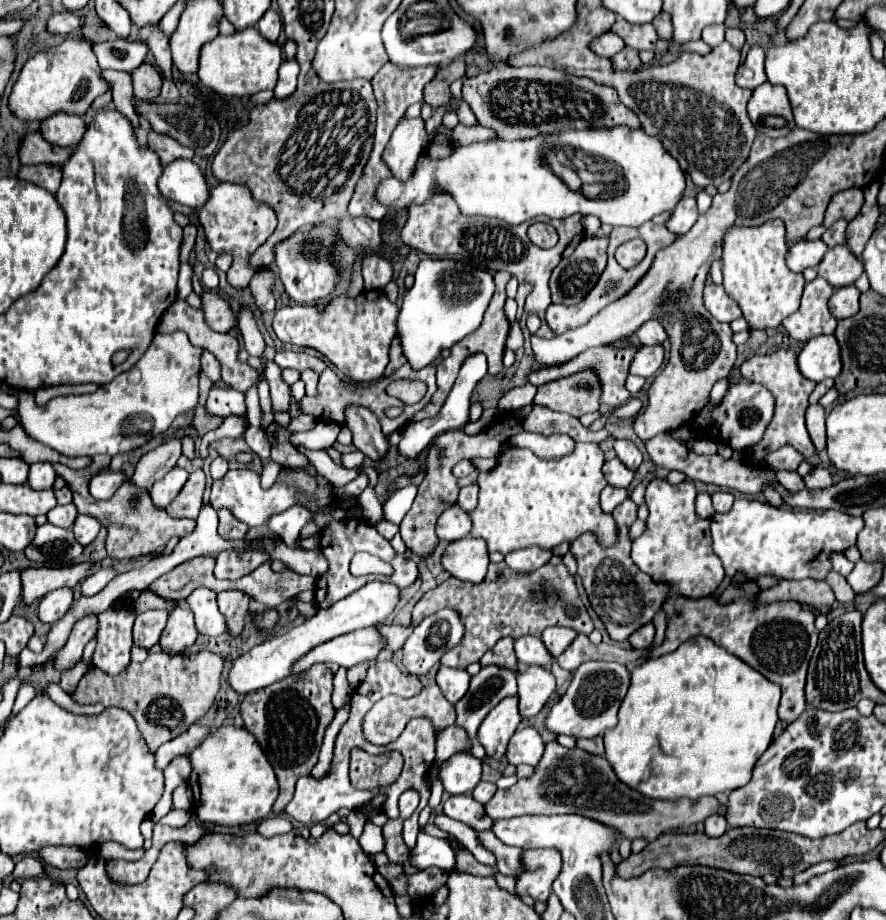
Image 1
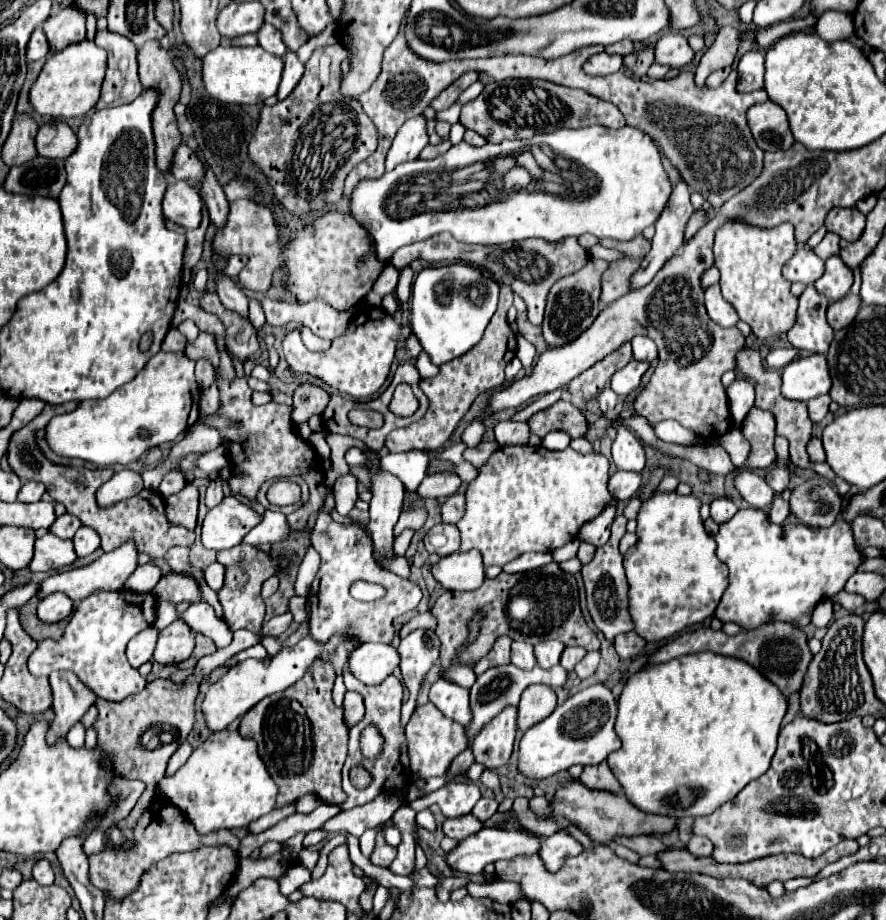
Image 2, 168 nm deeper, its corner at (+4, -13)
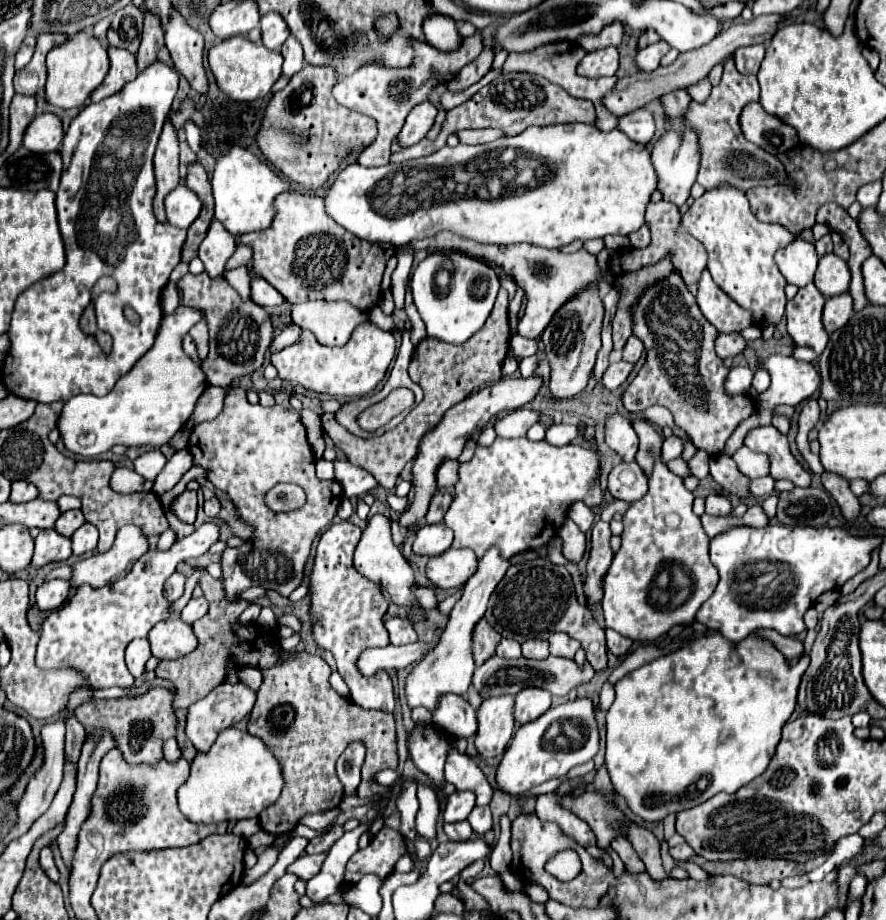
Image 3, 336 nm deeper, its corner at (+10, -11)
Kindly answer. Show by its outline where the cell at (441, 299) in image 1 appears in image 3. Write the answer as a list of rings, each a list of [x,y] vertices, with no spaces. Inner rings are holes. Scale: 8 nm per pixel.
[[[432,253],[418,263],[410,277],[414,305],[426,325],[428,337],[460,345],[486,323],[498,293],[498,275],[486,263],[462,253]]]

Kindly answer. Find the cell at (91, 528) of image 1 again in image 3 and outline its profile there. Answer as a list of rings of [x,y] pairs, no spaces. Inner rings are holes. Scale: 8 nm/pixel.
[[[84,523],[80,529],[74,531],[74,535],[70,539],[72,539],[72,553],[74,555],[90,553],[90,551],[96,549],[98,529],[94,525],[90,525],[90,523]]]

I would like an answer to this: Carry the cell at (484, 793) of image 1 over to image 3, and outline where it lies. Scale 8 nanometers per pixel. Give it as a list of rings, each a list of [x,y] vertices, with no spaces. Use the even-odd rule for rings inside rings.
[[[474,807],[470,817],[468,817],[468,823],[472,825],[474,833],[478,835],[484,835],[490,827],[492,827],[492,815],[490,815],[490,807]]]

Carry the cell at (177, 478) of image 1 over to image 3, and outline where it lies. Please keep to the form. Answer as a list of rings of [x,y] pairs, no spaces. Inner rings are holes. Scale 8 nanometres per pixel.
[[[152,449],[148,453],[142,453],[134,461],[134,471],[140,473],[144,479],[154,481],[156,475],[164,469],[164,465],[166,465],[166,457],[160,453],[160,449]]]

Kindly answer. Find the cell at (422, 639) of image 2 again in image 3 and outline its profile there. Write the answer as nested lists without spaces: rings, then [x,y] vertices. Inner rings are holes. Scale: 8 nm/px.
[[[400,617],[388,619],[386,629],[390,633],[390,643],[392,645],[408,645],[408,643],[418,641],[416,631],[414,631],[414,627],[412,627],[412,623],[408,619],[400,619]]]

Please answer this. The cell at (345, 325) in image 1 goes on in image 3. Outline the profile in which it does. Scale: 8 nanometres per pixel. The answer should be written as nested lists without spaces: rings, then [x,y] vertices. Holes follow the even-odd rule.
[[[366,321],[356,327],[350,341],[342,347],[322,347],[314,335],[306,333],[304,341],[272,355],[272,365],[278,369],[282,379],[304,385],[316,393],[328,393],[332,397],[362,397],[374,391],[376,385],[384,379],[394,351],[394,335],[376,327],[372,321]]]

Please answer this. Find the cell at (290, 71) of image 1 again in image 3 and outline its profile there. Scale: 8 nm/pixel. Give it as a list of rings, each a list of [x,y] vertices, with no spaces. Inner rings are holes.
[[[288,37],[286,43],[282,45],[282,57],[284,57],[284,65],[282,65],[282,75],[286,79],[290,79],[294,73],[298,73],[304,67],[304,57],[302,57],[302,47],[294,37]]]

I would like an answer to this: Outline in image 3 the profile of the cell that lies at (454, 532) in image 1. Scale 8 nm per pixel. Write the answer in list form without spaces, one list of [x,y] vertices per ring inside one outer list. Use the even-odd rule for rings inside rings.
[[[438,523],[438,525],[420,527],[412,549],[416,555],[434,557],[450,549],[450,545],[452,545],[452,531],[444,523]]]

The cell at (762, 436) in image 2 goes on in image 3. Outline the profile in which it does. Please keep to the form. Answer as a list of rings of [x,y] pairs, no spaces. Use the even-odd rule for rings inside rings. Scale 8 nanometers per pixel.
[[[774,425],[750,429],[744,445],[756,453],[764,453],[770,459],[770,475],[774,479],[788,479],[798,487],[810,485],[810,473],[804,471],[790,453],[786,435],[780,435]]]

